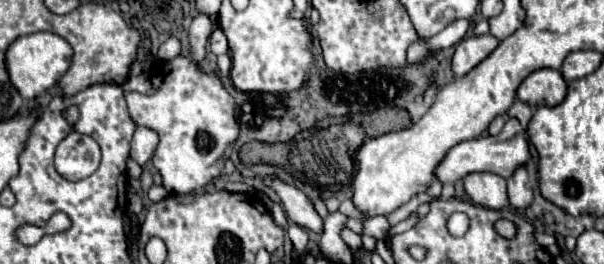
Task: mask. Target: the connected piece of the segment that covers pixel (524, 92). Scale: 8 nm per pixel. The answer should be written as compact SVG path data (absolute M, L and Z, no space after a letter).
M554 68L534 70L518 86L518 98L530 106L554 106L566 98L566 80Z

